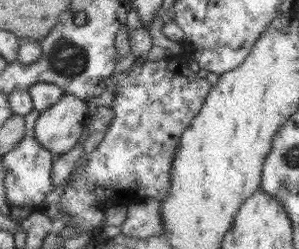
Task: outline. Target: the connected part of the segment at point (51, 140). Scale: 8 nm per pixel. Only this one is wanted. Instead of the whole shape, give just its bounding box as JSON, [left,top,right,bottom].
[34,94,88,156]

